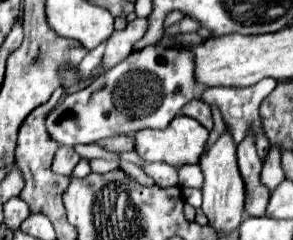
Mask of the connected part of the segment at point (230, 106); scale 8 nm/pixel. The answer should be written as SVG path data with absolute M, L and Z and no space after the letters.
M265 78L249 88L205 88L199 100L221 110L225 126L235 144L245 138L245 130L249 130L249 122L253 120L253 126L257 126L257 152L261 158L265 158L269 150L269 140L263 136L261 130L259 104L271 94L275 84L277 82L273 78Z

